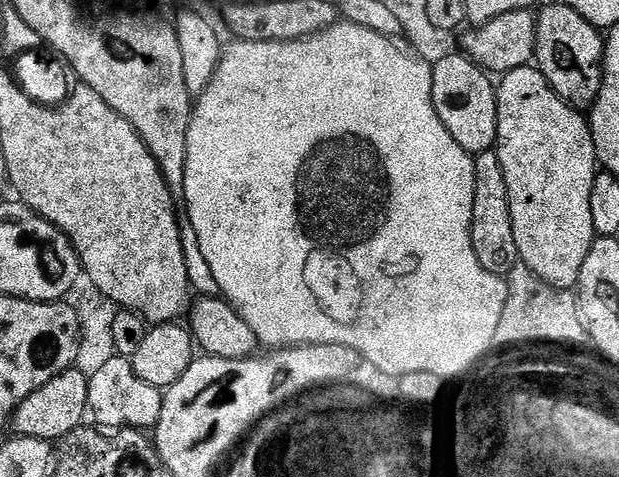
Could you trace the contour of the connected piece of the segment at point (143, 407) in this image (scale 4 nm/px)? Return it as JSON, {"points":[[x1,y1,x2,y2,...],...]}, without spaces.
{"points":[[115,356,89,377,88,412,98,421,98,426,109,431,124,428,149,431,159,419,162,396,162,390,156,389,151,383,143,383,143,379,135,375,135,367,130,358]]}

